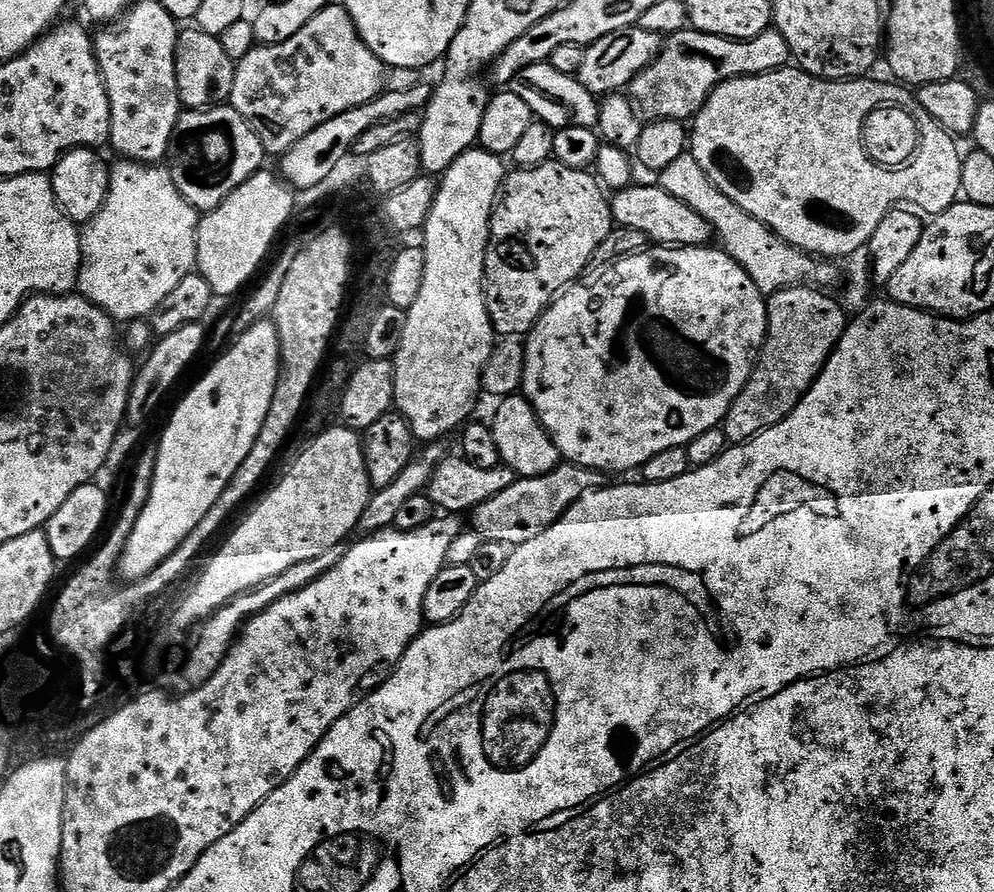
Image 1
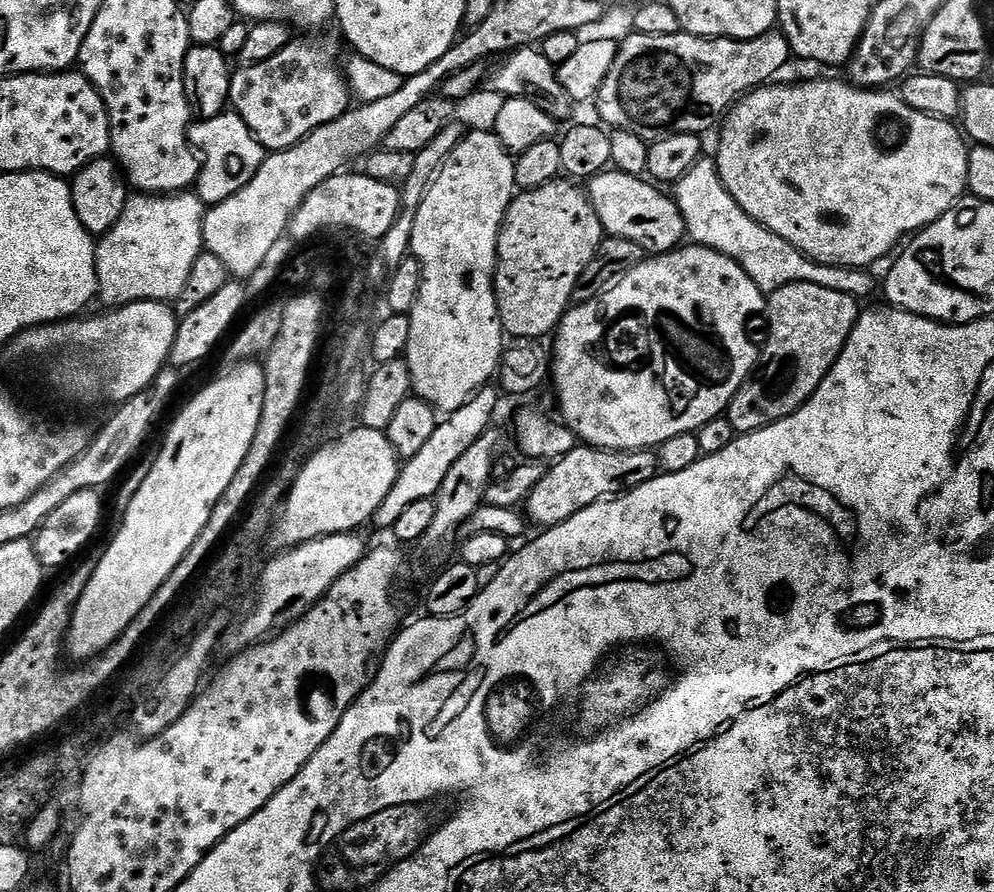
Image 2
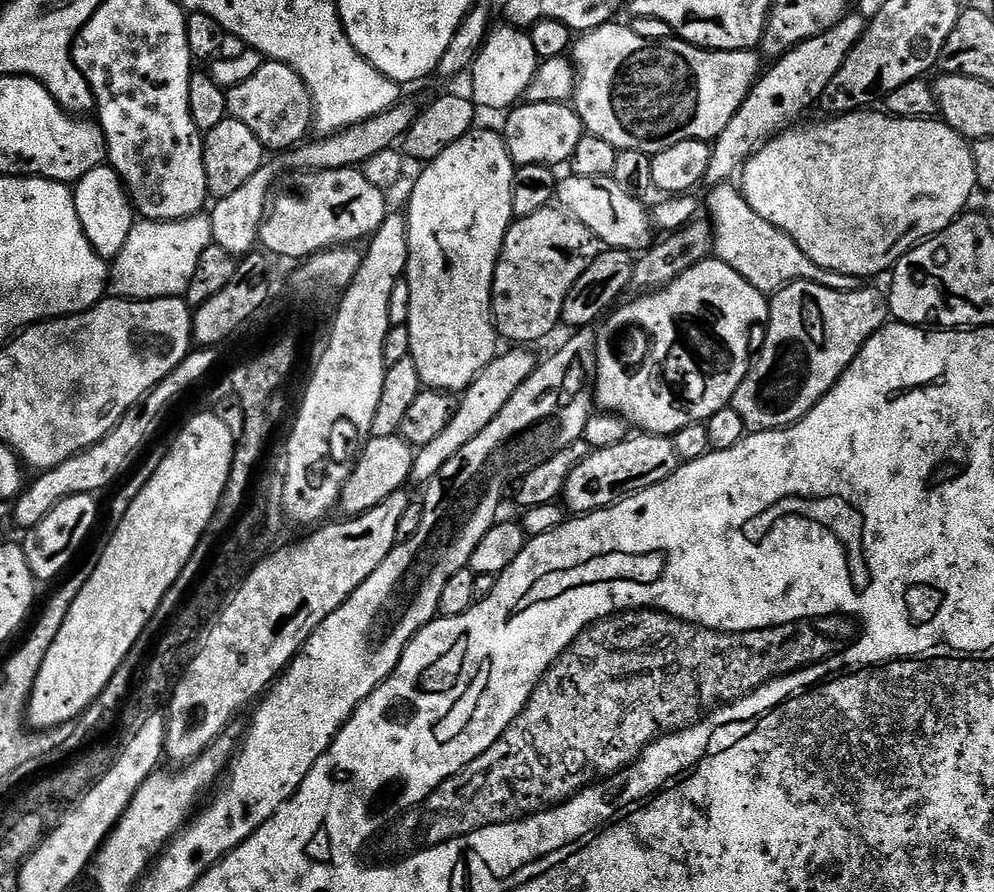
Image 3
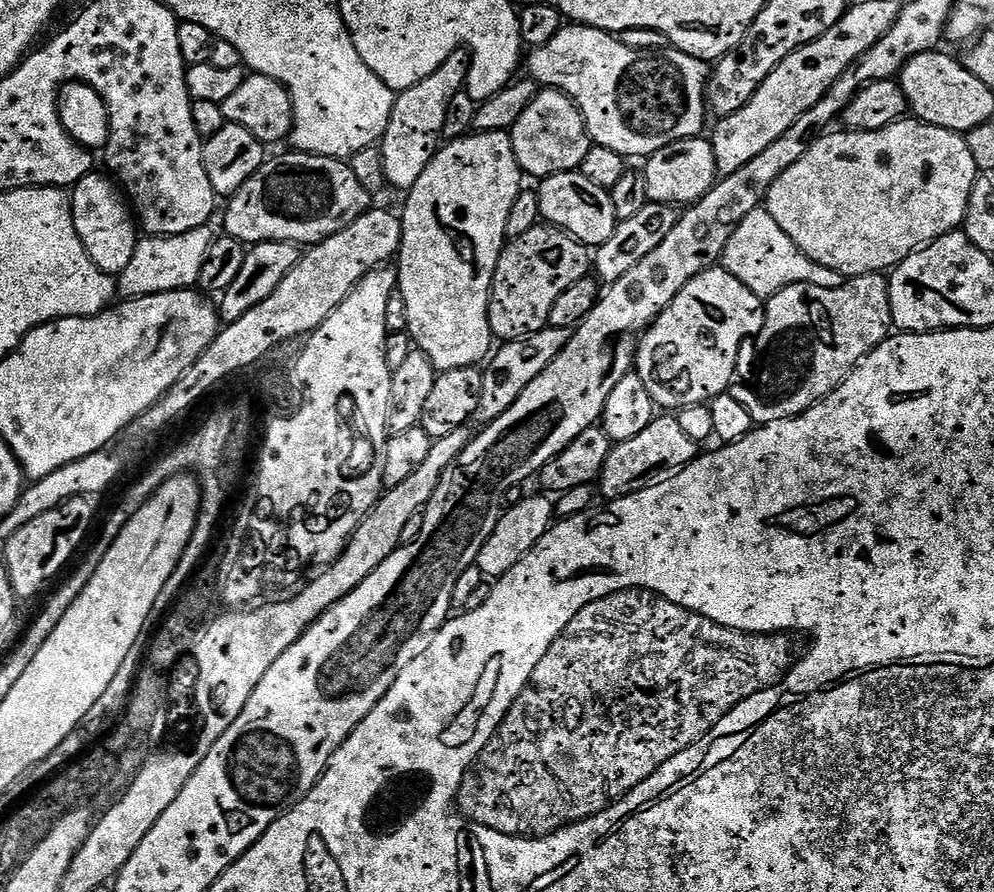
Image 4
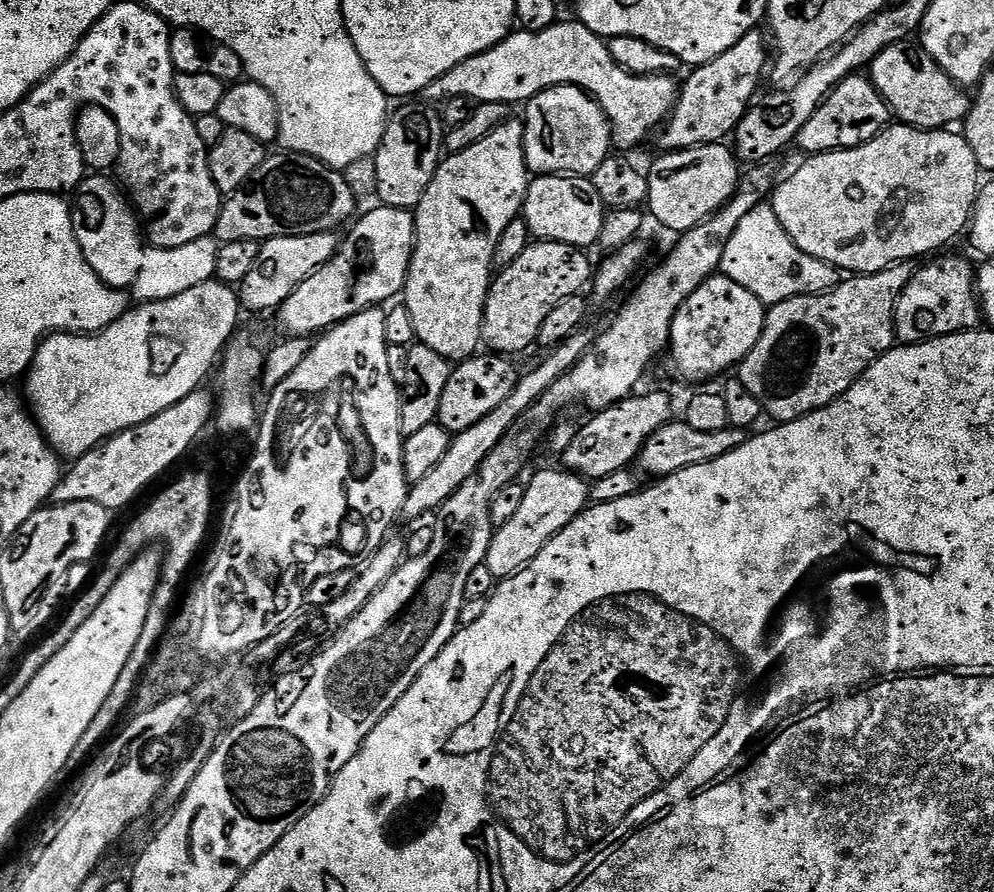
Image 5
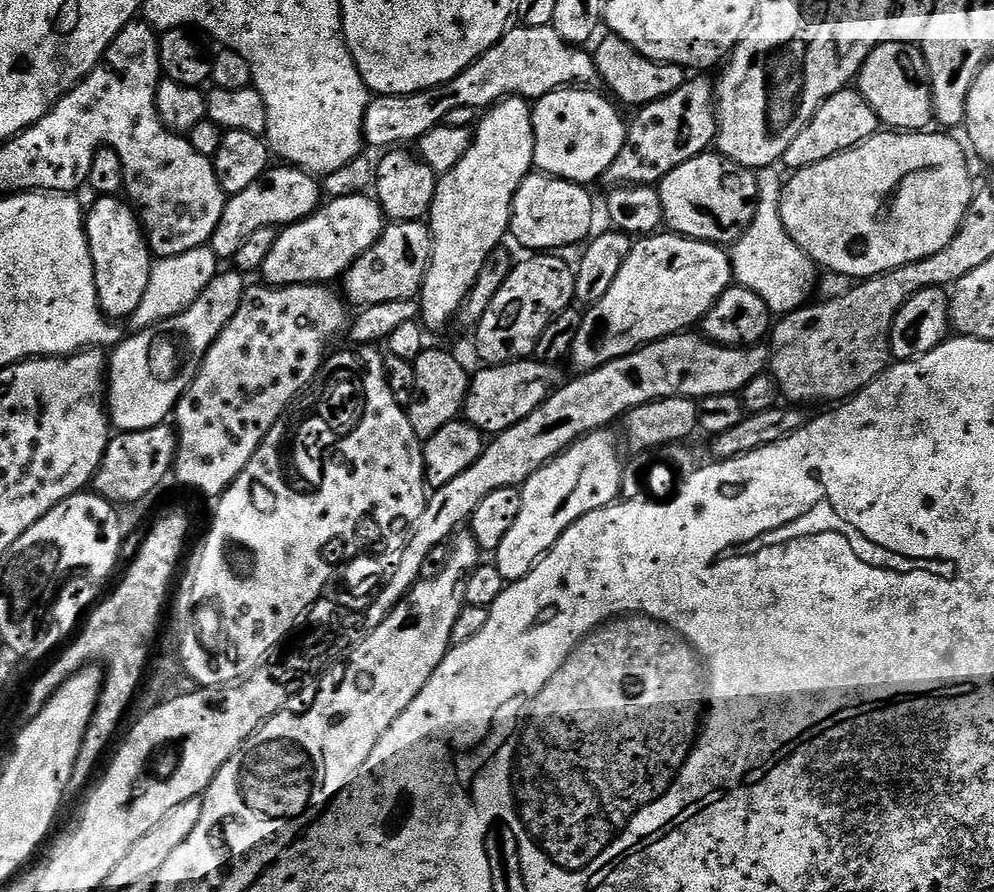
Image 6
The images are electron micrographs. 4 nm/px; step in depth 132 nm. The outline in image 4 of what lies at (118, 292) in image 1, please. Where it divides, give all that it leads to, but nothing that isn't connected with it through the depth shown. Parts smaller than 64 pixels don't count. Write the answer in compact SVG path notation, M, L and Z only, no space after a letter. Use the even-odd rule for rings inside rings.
M205 226L177 236L149 235L141 239L134 250L134 258L130 258L130 266L126 266L126 270L118 277L119 291L125 297L135 298L163 292L180 294L199 285L202 266L214 239L214 232L210 229Z

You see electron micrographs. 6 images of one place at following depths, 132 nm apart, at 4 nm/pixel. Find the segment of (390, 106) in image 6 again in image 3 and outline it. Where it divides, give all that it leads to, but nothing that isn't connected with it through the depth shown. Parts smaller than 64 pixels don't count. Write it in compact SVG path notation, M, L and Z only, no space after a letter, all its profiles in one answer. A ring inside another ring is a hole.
M613 22L611 24L604 24L600 28L595 28L593 32L583 33L575 41L574 47L570 52L570 59L576 73L574 107L576 109L576 115L583 122L585 129L591 135L603 138L605 142L610 142L610 146L614 146L621 152L638 150L639 152L655 154L666 150L670 146L674 146L678 142L686 142L687 140L716 141L722 134L722 130L726 130L726 126L730 126L730 118L734 118L734 114L738 114L742 102L750 95L756 81L760 79L762 75L762 67L760 68L760 60L762 61L761 53L746 48L734 50L733 52L714 52L711 48L699 48L698 45L687 44L685 40L679 38L670 40L647 40L646 38L642 38L642 34L634 34L634 30L627 23L620 23Z

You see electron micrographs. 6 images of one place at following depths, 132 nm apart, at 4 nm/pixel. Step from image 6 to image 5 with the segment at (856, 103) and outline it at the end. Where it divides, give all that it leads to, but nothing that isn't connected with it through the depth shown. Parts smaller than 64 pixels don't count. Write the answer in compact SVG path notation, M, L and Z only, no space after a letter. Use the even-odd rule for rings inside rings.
M853 74L847 76L841 84L836 85L832 93L818 106L818 110L814 110L810 122L806 122L806 126L802 126L802 130L796 135L794 144L795 147L800 147L804 154L837 152L840 148L857 148L870 142L878 133L889 127L889 124L890 109L880 91L872 85L872 81L867 75Z

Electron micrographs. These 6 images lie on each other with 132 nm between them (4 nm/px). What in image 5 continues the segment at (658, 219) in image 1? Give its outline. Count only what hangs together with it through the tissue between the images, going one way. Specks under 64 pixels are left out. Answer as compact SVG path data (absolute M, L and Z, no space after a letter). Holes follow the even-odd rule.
M567 174L536 176L528 185L528 193L522 209L522 218L526 222L529 233L537 241L553 240L581 250L591 249L591 244L595 245L599 241L605 215L604 203L602 198L598 198L598 190L594 190L591 179L587 176L569 176Z

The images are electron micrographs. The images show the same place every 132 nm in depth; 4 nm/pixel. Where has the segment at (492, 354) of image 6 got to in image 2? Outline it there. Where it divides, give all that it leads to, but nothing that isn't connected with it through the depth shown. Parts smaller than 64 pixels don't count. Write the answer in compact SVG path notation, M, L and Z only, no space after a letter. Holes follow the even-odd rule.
M557 178L546 186L513 196L512 204L504 215L504 225L500 227L500 241L496 247L496 310L500 313L501 329L518 340L540 340L547 332L548 335L555 333L560 319L573 303L572 291L576 289L585 266L596 257L605 235L585 189L571 179Z

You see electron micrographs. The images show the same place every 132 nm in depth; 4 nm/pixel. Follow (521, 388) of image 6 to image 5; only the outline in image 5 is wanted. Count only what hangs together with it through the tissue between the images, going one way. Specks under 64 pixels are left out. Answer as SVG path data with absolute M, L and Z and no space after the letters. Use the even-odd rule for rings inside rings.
M477 354L461 360L453 367L450 374L450 382L446 382L446 391L442 393L442 402L438 402L438 414L436 423L440 424L449 434L455 434L462 430L470 430L490 410L498 410L506 398L514 390L514 386L520 381L521 373L511 364L509 357L504 354Z

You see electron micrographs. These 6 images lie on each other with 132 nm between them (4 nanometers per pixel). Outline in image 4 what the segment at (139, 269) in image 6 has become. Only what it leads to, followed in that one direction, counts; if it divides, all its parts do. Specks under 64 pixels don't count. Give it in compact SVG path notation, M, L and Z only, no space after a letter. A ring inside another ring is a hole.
M96 175L82 177L71 189L74 230L78 230L78 238L82 238L82 246L94 262L94 266L98 266L100 271L108 276L116 278L126 270L126 266L130 266L130 258L134 258L134 250L138 243L138 220L121 189L107 175Z

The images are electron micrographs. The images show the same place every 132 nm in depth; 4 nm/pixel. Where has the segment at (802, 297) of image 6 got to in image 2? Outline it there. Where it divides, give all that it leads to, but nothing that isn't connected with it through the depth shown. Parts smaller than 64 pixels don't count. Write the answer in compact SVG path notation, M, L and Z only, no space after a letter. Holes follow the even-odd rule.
M701 158L694 162L694 166L690 166L690 170L686 170L684 177L677 180L674 185L674 199L684 219L687 239L693 245L720 252L738 266L742 266L742 270L746 270L754 286L758 286L765 294L774 293L787 284L817 284L826 286L826 290L838 290L842 294L850 294L857 298L870 295L875 288L877 291L878 284L877 281L876 284L872 281L871 271L863 268L835 268L829 264L818 264L810 257L802 255L794 246L790 246L790 242L778 238L778 234L774 234L769 228L750 218L750 214L746 214L746 210L742 210L742 206L734 202L725 177L722 175L721 165L719 168L712 160Z

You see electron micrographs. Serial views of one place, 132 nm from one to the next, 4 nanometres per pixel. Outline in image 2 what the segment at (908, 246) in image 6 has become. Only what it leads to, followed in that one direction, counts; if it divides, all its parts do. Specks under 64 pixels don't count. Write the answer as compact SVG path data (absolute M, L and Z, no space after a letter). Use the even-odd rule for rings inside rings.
M804 80L801 84L772 82L749 92L746 96L741 96L726 113L728 119L726 183L734 202L738 202L738 206L742 206L742 210L746 210L750 218L754 218L762 226L778 234L778 238L790 242L790 246L797 248L802 255L810 257L818 264L829 264L835 268L867 269L872 266L868 264L878 263L896 243L899 245L905 238L911 237L926 225L933 224L942 214L956 207L968 186L969 145L961 129L953 121L939 120L930 114L922 114L906 106L906 102L901 100L895 91L858 88L851 82L841 80ZM884 120L896 120L896 124L904 124L904 140L900 140L900 144L896 144L896 128L888 132L888 124L884 124Z

